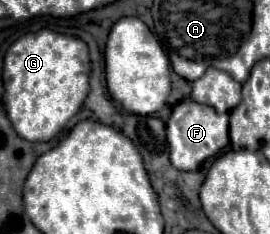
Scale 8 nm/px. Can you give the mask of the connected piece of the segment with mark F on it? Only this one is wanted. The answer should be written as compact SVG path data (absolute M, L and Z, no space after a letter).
M181 101L173 107L173 113L167 121L167 141L173 167L181 171L197 171L205 159L217 155L223 147L229 145L229 115L219 115L215 109L209 109L209 105Z

